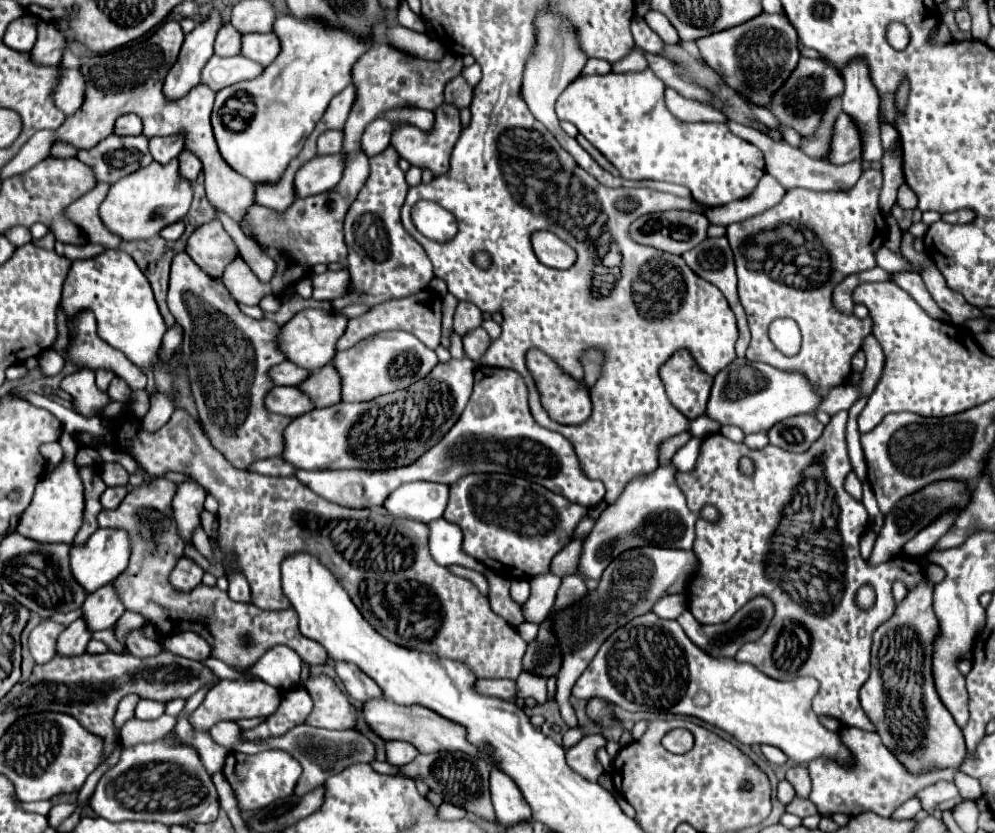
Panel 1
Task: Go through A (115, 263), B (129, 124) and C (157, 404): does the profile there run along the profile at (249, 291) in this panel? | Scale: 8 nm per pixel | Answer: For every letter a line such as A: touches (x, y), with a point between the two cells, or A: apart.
A: apart
B: apart
C: apart

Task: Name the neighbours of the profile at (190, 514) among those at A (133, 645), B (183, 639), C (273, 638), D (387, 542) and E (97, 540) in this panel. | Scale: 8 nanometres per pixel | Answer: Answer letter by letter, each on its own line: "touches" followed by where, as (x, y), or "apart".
A: apart
B: apart
C: touches (174, 519)
D: touches (201, 485)
E: apart

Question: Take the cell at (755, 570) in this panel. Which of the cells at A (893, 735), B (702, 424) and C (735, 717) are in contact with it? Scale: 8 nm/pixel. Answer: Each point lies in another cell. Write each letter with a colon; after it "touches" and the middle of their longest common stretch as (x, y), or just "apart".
A: touches (869, 671)
B: touches (711, 434)
C: touches (785, 680)

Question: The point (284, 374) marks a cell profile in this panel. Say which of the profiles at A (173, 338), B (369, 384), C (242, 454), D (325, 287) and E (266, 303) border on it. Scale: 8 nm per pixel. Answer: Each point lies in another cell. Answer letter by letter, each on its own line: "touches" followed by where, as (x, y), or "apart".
A: apart
B: apart
C: touches (271, 368)
D: apart
E: apart

